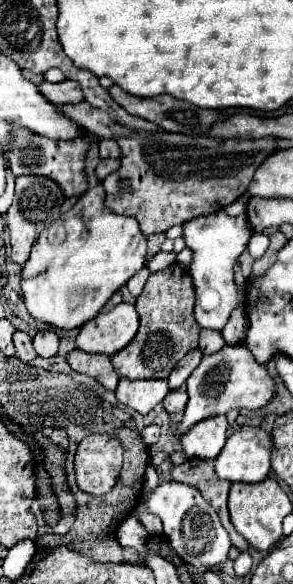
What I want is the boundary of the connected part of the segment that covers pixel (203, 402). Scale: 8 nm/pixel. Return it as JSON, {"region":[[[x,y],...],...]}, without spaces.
{"region":[[[224,345],[214,355],[204,355],[198,369],[188,377],[188,405],[184,409],[182,421],[174,429],[174,439],[180,443],[186,431],[200,423],[202,419],[224,415],[230,409],[246,407],[246,409],[258,409],[264,407],[272,395],[274,395],[274,383],[272,377],[266,373],[266,369],[256,363],[252,353],[244,345]]]}

